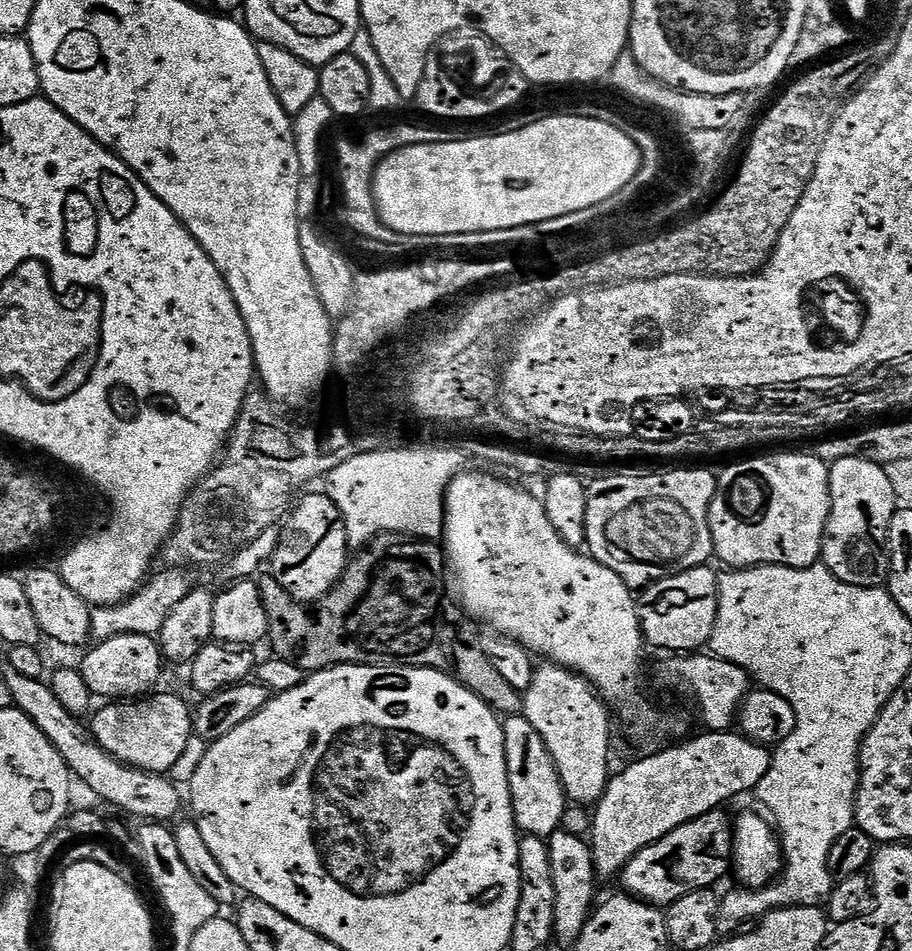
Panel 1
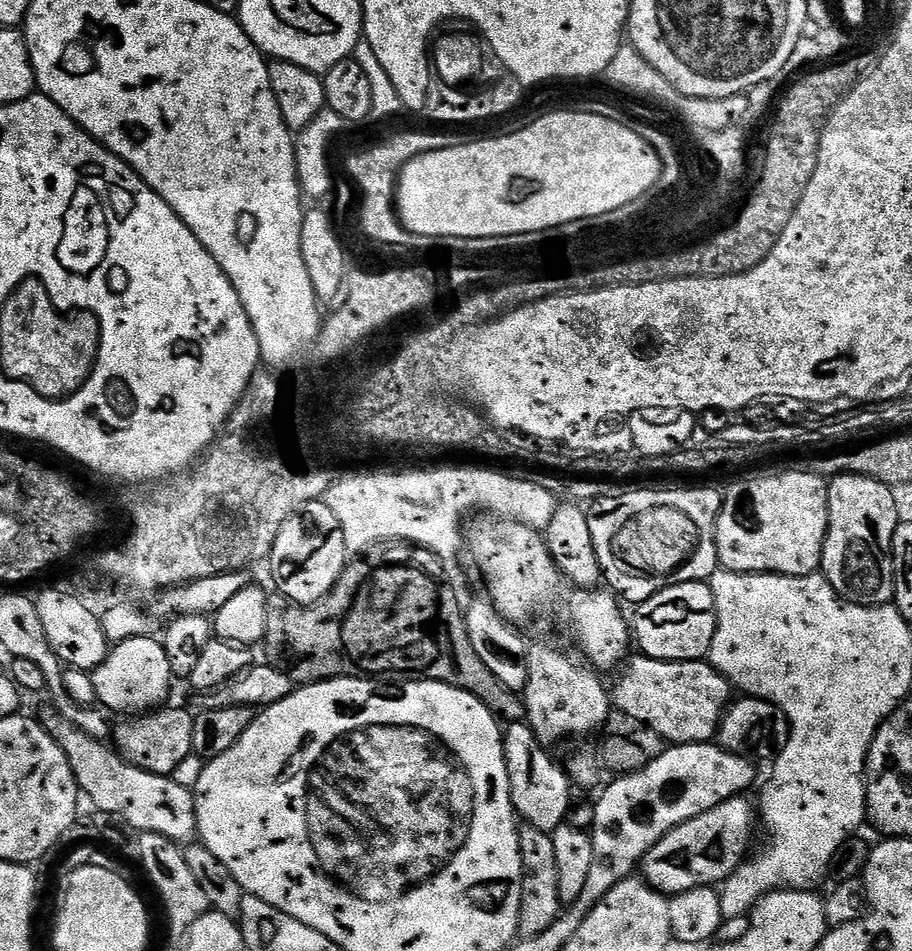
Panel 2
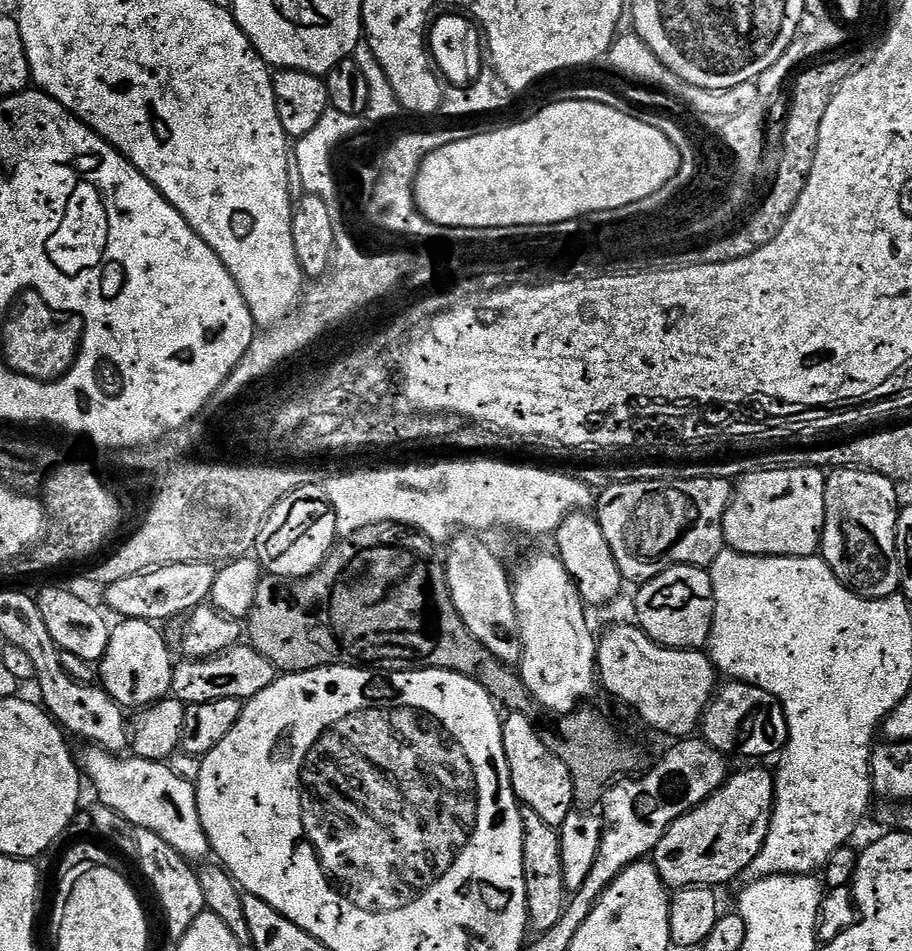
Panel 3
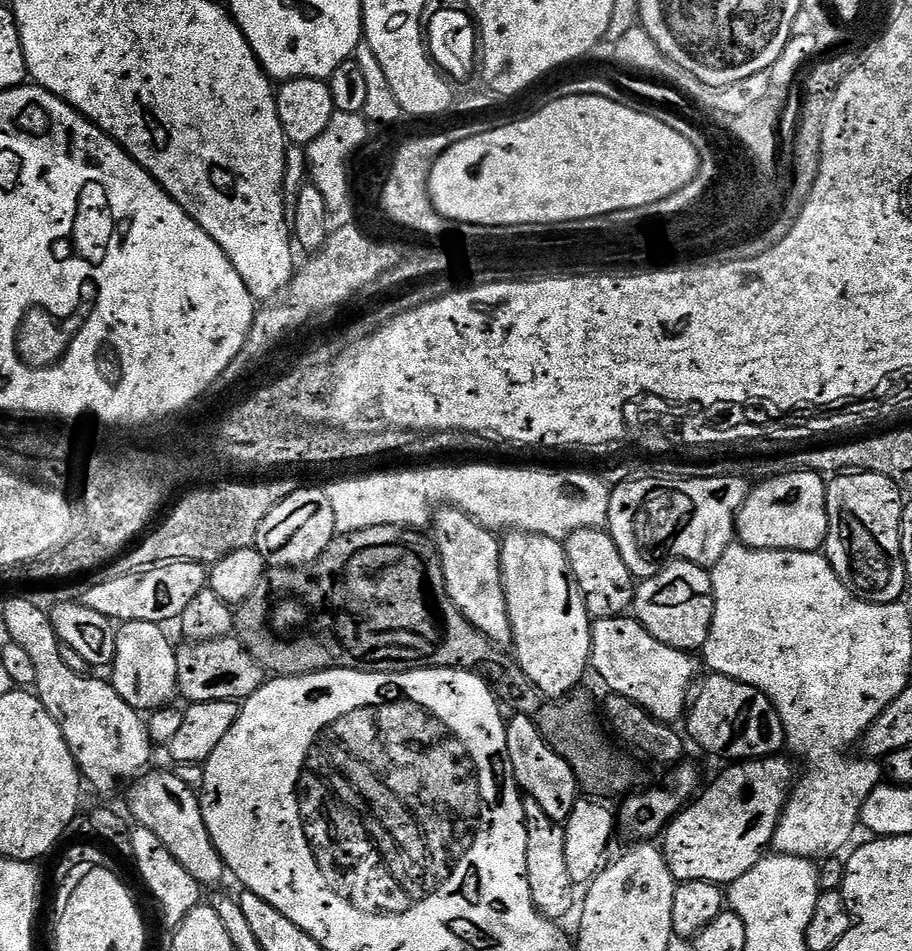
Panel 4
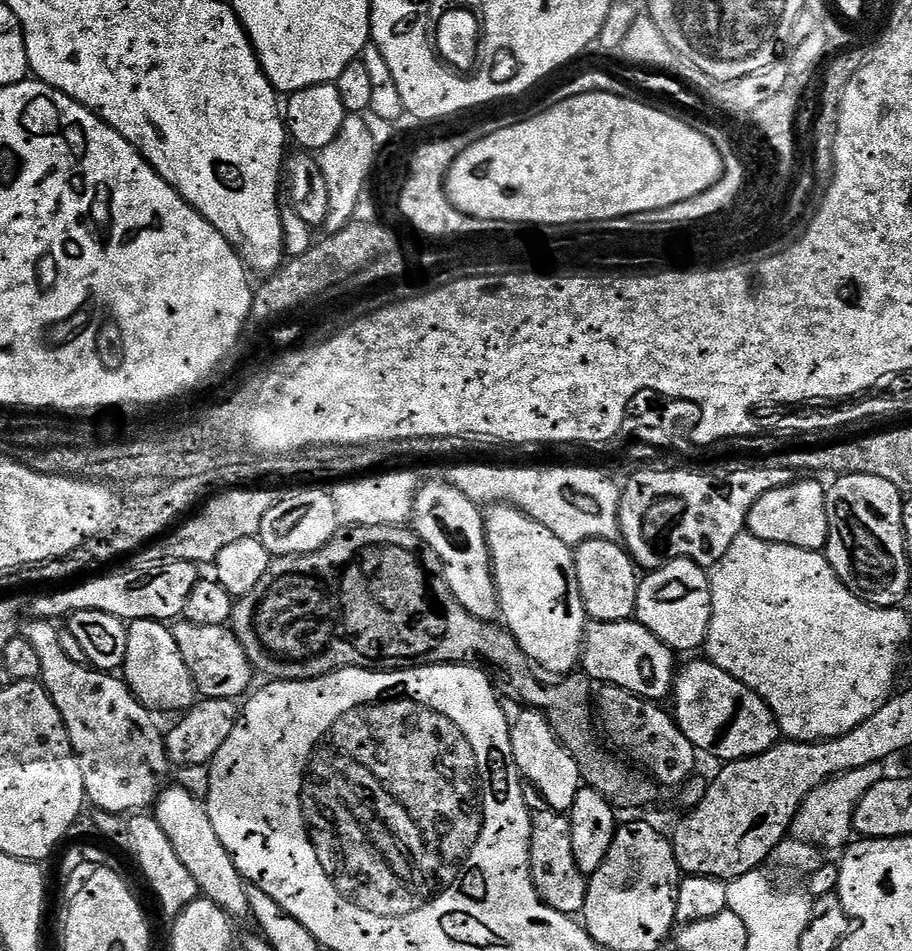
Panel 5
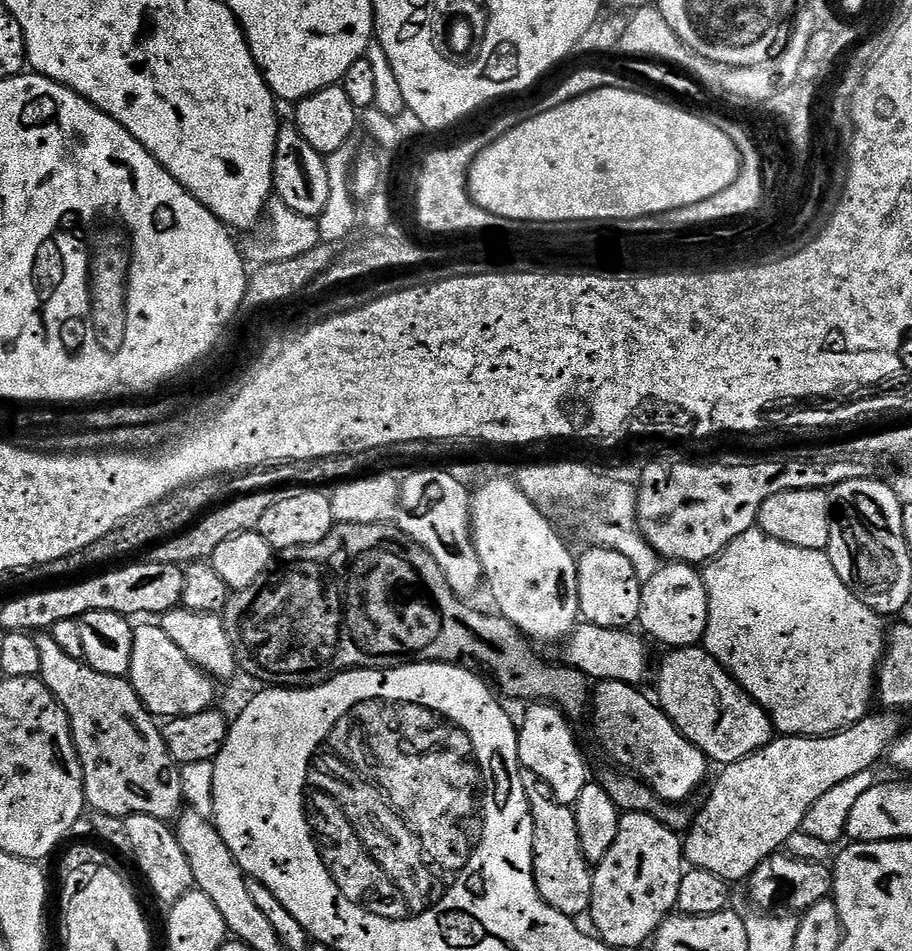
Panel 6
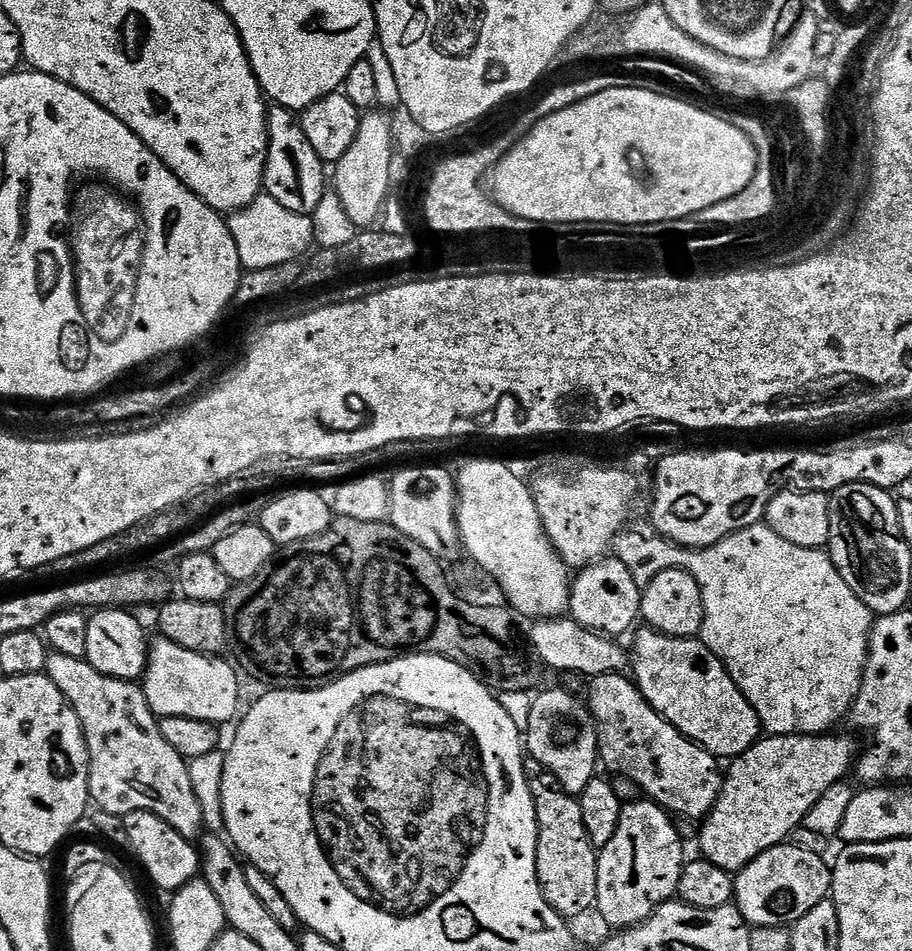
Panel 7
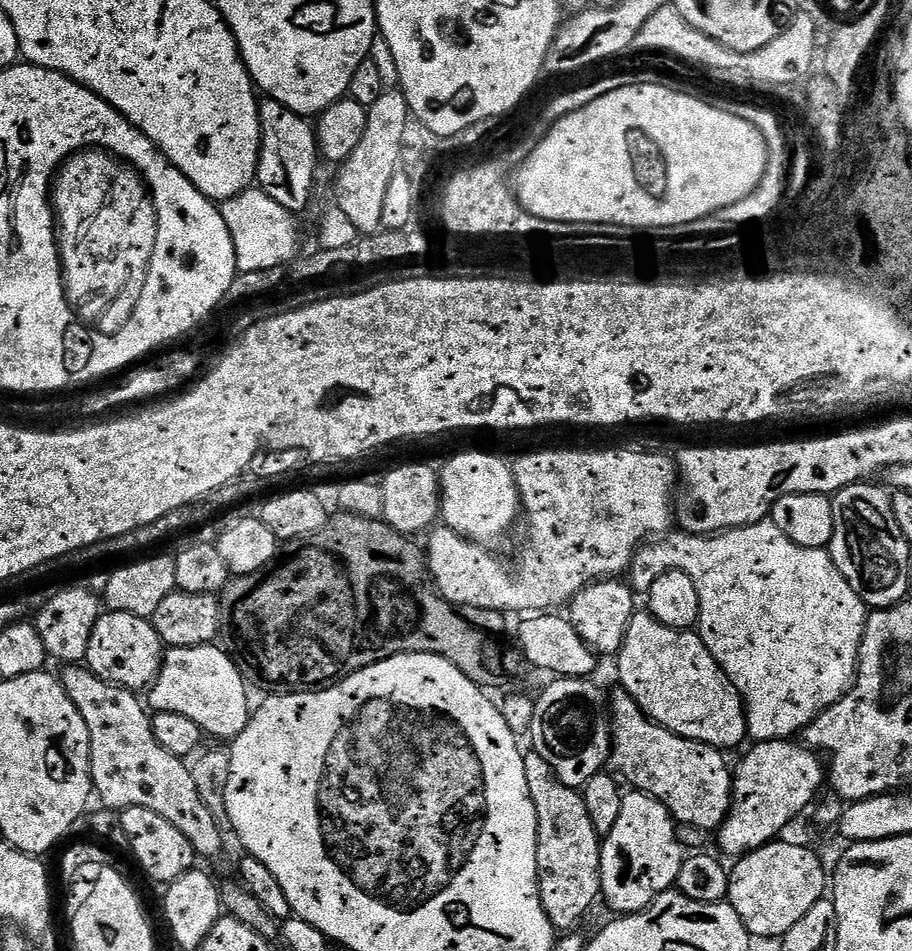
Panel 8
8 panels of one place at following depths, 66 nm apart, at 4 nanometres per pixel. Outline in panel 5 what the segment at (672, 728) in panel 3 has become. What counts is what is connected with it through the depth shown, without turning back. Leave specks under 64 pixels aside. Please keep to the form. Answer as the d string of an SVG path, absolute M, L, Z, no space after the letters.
M635 618L622 622L588 620L584 625L582 671L593 682L601 680L601 685L621 688L644 700L664 702L674 688L678 671L675 658L673 649L650 634Z

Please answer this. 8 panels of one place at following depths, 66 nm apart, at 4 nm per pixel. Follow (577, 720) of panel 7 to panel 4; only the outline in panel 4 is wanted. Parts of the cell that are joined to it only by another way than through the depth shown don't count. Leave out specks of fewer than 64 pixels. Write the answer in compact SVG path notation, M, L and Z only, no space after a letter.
M513 715L507 721L508 726L508 761L514 770L516 785L524 796L534 798L550 818L561 822L570 818L578 799L578 785L573 765L568 764L544 741L537 721L531 716Z

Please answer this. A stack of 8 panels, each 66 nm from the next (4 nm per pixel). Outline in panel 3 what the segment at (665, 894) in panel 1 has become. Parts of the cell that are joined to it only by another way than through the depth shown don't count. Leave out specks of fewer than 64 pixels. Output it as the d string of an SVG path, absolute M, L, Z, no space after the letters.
M748 768L745 772L733 771L715 794L706 798L693 812L678 818L666 830L654 853L658 874L669 889L698 888L728 884L736 875L747 873L750 862L760 855L768 837L772 821L772 803L776 797L776 781L773 773L764 768Z

